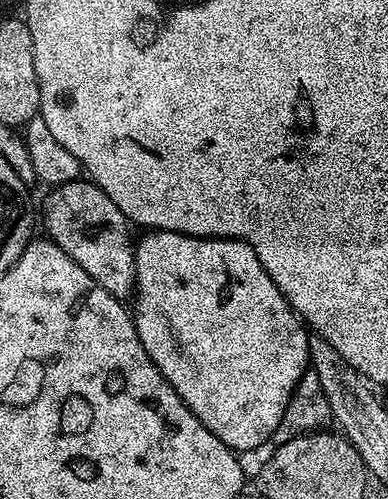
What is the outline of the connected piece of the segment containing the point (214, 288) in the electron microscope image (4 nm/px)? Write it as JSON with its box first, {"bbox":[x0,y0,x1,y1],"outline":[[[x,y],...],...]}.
{"bbox":[134,231,310,455],"outline":[[[148,231],[143,234],[145,237],[135,242],[134,252],[136,255],[136,287],[134,290],[134,320],[138,339],[142,347],[146,347],[146,355],[162,371],[162,375],[178,391],[180,398],[190,407],[192,414],[199,419],[202,427],[206,427],[226,447],[230,447],[237,454],[245,455],[251,449],[260,449],[264,444],[272,441],[274,431],[278,423],[282,423],[282,415],[286,411],[286,403],[290,403],[290,395],[294,387],[302,379],[302,375],[309,372],[310,362],[308,360],[308,339],[309,330],[303,321],[296,316],[290,302],[284,298],[282,291],[270,279],[270,275],[264,270],[264,265],[258,263],[258,255],[245,241],[233,241],[222,237],[191,237],[185,233],[175,233],[174,231]]]}

